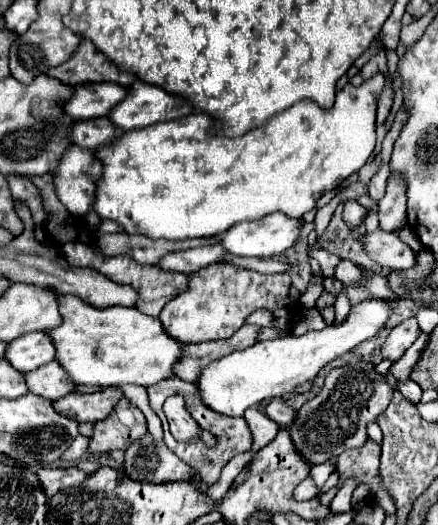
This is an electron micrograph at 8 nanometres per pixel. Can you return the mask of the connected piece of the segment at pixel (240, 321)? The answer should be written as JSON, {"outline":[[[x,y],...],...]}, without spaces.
{"outline":[[[216,263],[204,267],[200,273],[190,275],[188,289],[164,305],[160,313],[162,327],[168,335],[182,343],[202,343],[212,339],[228,339],[232,337],[252,315],[256,309],[272,309],[276,313],[278,325],[284,335],[292,331],[292,309],[294,303],[288,299],[290,291],[290,275],[288,273],[274,273],[262,275],[252,269],[236,267],[230,263]]]}

